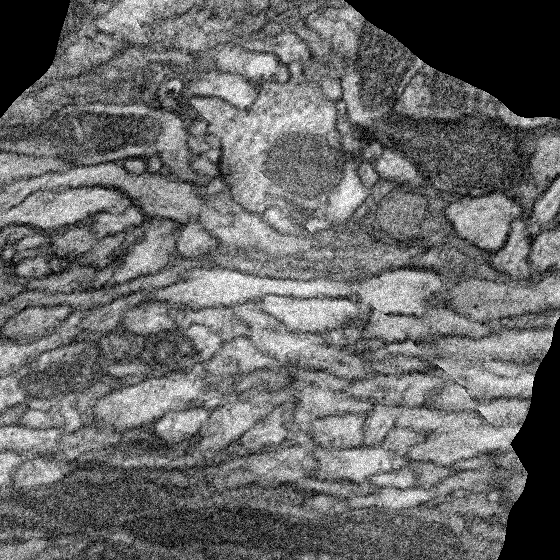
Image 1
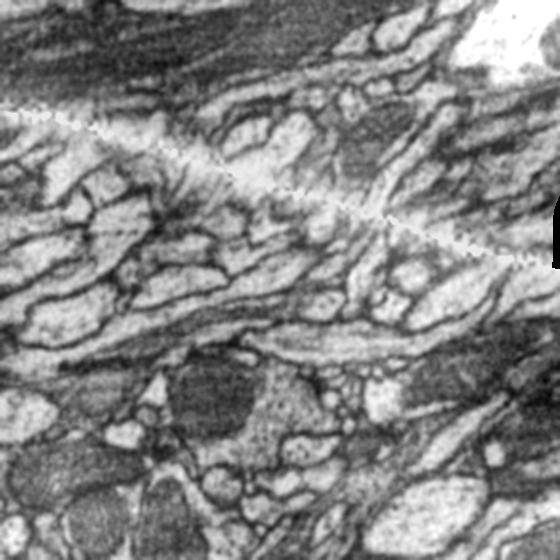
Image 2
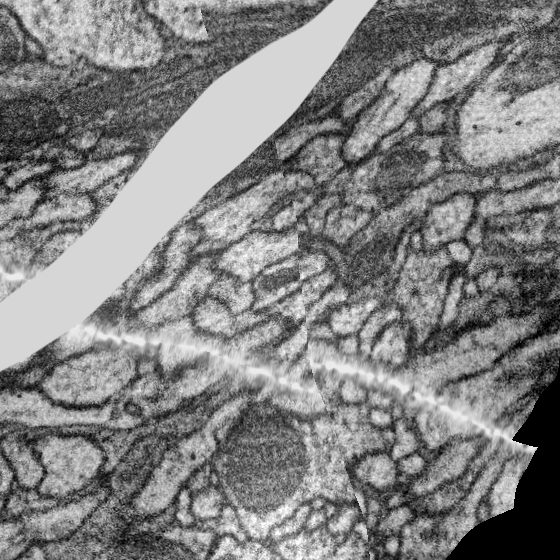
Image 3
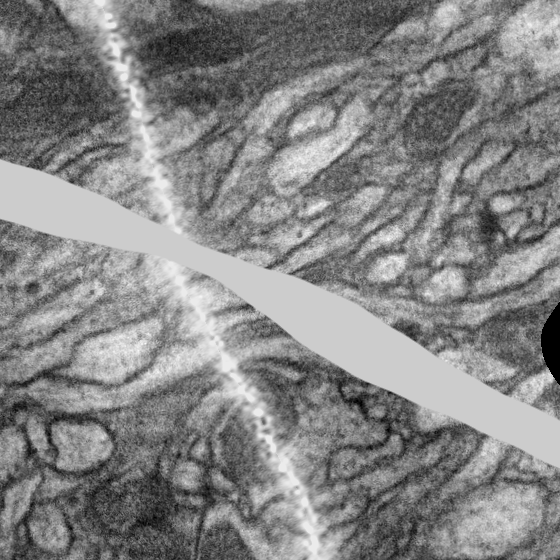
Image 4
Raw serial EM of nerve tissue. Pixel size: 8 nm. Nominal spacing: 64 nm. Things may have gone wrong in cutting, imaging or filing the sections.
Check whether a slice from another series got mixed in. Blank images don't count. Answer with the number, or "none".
none

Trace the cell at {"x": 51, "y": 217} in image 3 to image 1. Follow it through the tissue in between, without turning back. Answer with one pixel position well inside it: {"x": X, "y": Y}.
{"x": 343, "y": 432}

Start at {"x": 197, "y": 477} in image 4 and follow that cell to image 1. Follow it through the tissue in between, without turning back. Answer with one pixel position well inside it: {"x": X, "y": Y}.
{"x": 394, "y": 168}

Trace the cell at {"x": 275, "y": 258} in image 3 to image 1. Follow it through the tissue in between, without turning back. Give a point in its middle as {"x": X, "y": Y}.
{"x": 135, "y": 405}

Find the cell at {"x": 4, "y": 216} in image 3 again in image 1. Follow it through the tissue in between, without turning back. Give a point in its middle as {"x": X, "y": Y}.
{"x": 354, "y": 465}

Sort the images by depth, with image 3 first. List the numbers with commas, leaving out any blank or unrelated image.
3, 4, 2, 1

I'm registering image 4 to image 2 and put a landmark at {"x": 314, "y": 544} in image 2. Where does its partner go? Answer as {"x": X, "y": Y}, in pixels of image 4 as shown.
{"x": 366, "y": 552}

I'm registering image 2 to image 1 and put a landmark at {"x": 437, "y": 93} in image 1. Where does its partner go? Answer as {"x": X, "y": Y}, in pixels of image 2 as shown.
{"x": 109, "y": 517}

